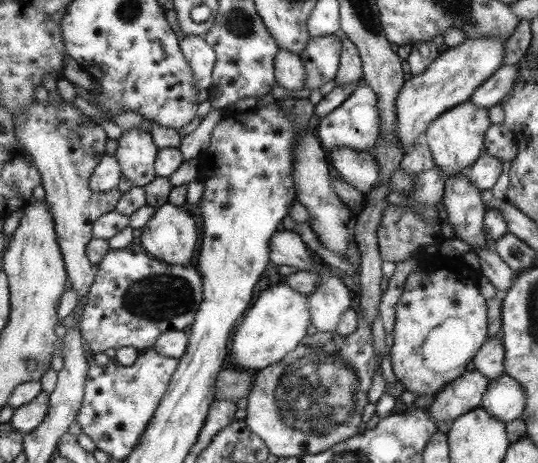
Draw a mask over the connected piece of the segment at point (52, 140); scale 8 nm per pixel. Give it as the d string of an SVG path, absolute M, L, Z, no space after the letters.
M36 99L16 116L16 133L43 175L45 199L56 220L70 284L79 291L79 302L85 297L89 301L90 295L85 294L91 292L98 276L98 269L90 260L88 252L95 239L96 222L102 216L118 210L124 193L118 188L99 192L91 186L97 167L108 155L105 144L109 142L109 134L74 103L63 100L57 106L44 106Z

